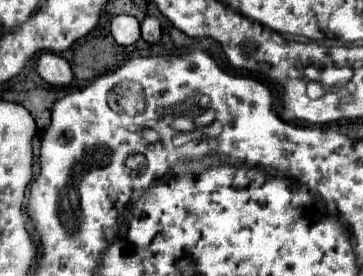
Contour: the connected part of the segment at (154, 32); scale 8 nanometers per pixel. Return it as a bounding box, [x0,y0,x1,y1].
[142,16,160,44]

